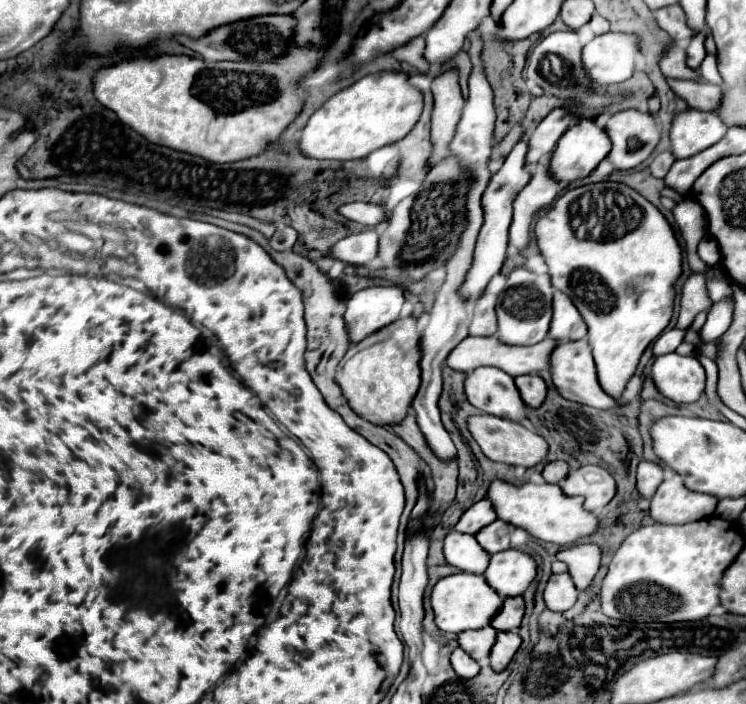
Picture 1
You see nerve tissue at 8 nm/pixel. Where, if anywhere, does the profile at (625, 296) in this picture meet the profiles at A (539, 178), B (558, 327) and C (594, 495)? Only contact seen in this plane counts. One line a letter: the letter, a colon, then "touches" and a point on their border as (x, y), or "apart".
A: touches (542, 210)
B: touches (577, 310)
C: apart

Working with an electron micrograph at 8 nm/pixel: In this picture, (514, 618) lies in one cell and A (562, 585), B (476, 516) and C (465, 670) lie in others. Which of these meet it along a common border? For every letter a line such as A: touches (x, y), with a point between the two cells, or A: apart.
A: apart
B: apart
C: apart

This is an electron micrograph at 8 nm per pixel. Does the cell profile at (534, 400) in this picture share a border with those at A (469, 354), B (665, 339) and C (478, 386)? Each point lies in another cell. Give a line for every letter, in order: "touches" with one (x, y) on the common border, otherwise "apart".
A: touches (526, 374)
B: apart
C: touches (519, 393)

